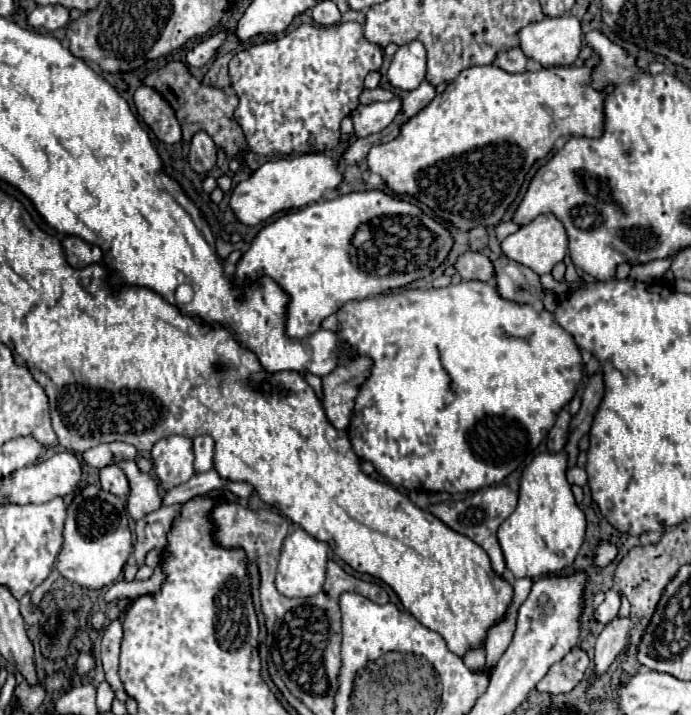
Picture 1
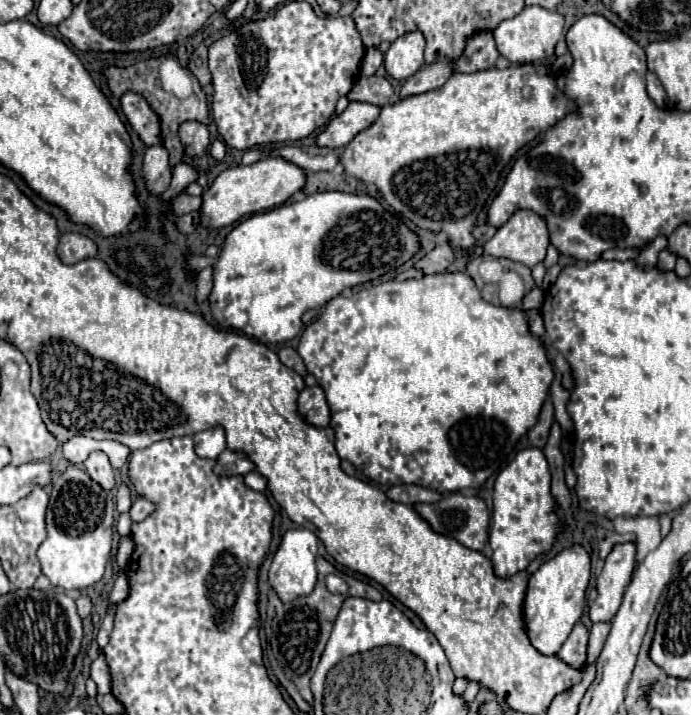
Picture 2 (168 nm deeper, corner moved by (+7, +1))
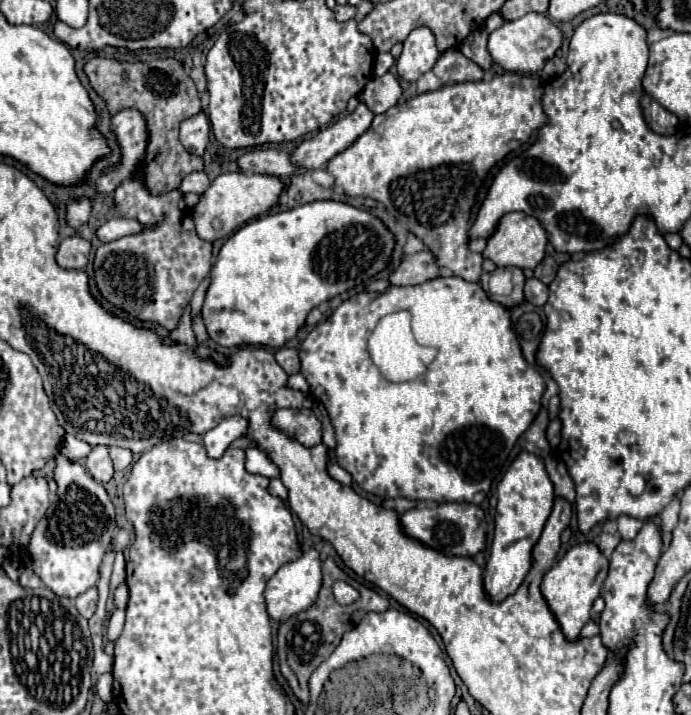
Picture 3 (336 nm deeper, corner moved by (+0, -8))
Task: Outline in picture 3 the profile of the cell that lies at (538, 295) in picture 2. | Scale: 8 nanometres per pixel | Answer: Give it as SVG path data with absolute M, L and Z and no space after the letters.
M528 277L524 283L524 297L526 301L542 307L548 299L548 287L542 281L538 281L536 277Z

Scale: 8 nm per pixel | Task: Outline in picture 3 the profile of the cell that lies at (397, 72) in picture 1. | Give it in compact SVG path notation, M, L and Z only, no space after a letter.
M416 27L404 41L404 51L396 63L398 75L406 81L416 81L422 73L434 67L438 57L440 51L434 33L428 27Z

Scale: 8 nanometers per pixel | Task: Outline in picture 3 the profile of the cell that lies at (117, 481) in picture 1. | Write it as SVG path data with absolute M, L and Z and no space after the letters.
M96 445L96 447L92 447L90 455L86 457L86 469L88 469L88 473L90 473L96 481L100 481L100 483L110 481L112 475L114 475L112 459L110 459L108 451L110 451L110 449L108 449L106 445Z

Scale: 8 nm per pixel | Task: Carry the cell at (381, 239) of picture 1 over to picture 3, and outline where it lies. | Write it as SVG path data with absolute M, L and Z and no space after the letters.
M314 201L248 221L228 237L216 257L216 263L212 265L210 285L202 305L206 331L216 345L228 349L244 345L280 349L296 337L310 309L366 283L386 267L392 249L394 237L380 219L372 217L364 209L356 209L340 201Z

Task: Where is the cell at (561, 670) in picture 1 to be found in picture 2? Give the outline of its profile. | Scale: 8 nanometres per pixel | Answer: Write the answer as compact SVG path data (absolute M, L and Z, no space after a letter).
M577 624L569 638L565 640L563 648L557 652L557 658L571 668L579 668L587 658L587 640L589 640L587 628L583 624Z

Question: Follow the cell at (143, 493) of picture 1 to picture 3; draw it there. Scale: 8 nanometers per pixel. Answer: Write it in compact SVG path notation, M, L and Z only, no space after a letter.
M116 555L114 559L114 569L112 569L112 579L110 579L110 587L118 587L120 583L126 581L126 571L124 571L124 555Z

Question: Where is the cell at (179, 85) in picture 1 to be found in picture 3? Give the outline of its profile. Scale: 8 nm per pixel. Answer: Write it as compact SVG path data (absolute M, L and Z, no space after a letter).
M92 57L84 65L84 73L92 89L106 101L110 115L116 115L122 109L136 109L142 113L148 127L148 147L144 159L138 165L140 177L152 195L162 195L180 187L182 179L188 173L202 171L202 159L192 159L188 151L182 151L178 141L180 121L196 115L202 105L196 93L192 79L184 73L182 65L176 59L154 59L148 63L122 63L116 59Z

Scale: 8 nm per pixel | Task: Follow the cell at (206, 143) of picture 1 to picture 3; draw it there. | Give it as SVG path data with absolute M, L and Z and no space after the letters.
M196 113L180 123L180 143L192 155L204 153L208 145L208 133L210 133L210 121L206 113Z

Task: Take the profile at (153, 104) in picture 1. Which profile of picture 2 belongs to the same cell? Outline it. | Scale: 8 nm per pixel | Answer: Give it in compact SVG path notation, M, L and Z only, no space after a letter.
M127 92L121 98L121 108L129 120L129 124L135 128L139 138L147 146L161 144L161 122L155 110L147 104L147 100L137 92Z

